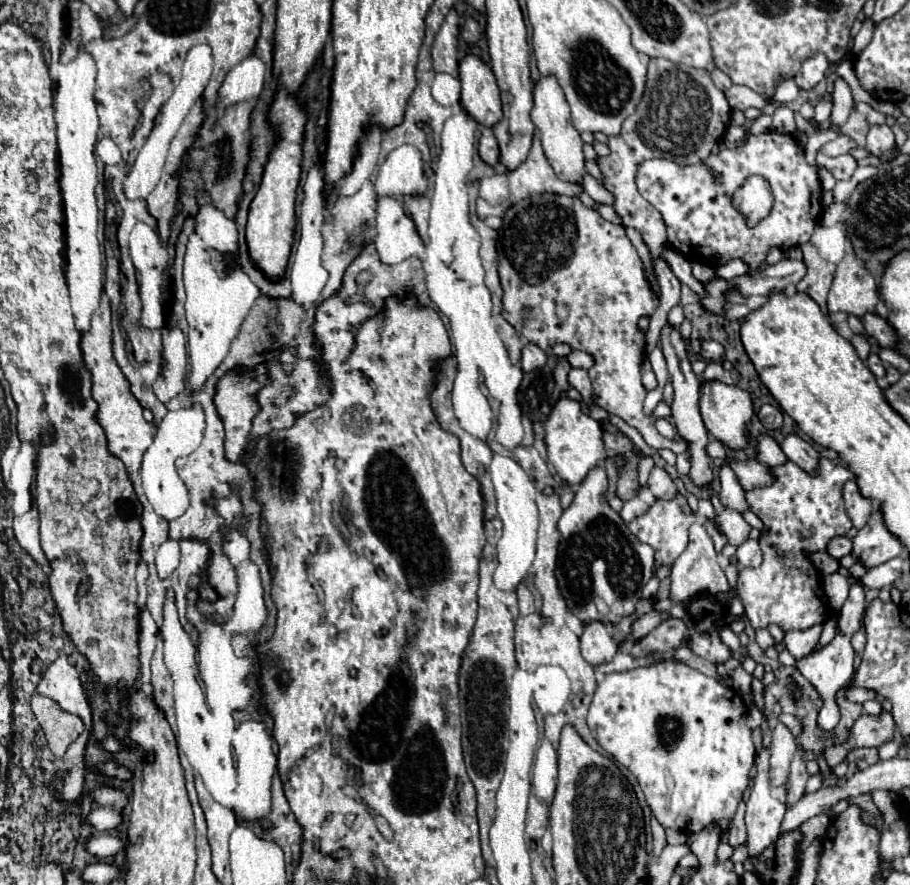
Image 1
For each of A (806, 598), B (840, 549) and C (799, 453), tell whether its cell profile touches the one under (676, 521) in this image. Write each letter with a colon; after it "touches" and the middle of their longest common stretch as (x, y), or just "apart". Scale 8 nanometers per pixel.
A: apart
B: apart
C: apart

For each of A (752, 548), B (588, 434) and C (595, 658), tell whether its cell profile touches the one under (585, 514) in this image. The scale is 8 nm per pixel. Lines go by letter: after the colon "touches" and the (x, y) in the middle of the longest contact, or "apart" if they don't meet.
A: apart
B: touches (588, 472)
C: touches (595, 621)

